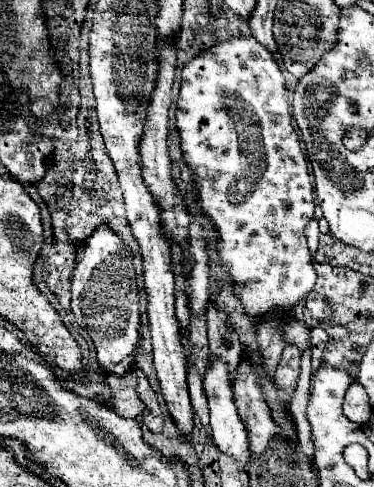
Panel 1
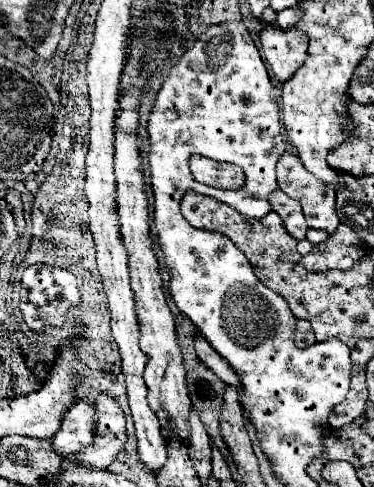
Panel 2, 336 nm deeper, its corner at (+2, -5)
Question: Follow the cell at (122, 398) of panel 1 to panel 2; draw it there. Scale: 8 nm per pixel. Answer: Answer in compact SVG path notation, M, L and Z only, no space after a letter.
M78 402L72 404L68 412L64 412L62 426L50 442L60 456L68 456L92 444L92 440L94 440L94 406Z

